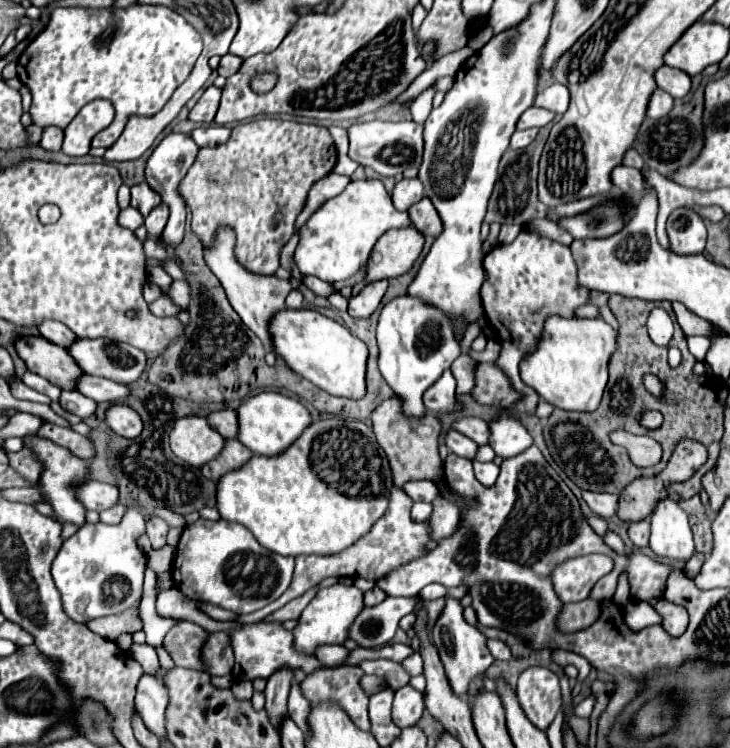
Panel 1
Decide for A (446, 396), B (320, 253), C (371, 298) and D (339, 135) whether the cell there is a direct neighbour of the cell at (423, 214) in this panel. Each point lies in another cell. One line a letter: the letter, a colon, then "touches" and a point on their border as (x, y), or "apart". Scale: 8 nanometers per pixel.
A: apart
B: touches (410, 218)
C: apart
D: apart

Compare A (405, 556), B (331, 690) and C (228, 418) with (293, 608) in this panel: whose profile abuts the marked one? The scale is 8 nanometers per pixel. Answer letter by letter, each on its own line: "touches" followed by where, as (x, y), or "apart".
A: touches (290, 601)
B: apart
C: apart

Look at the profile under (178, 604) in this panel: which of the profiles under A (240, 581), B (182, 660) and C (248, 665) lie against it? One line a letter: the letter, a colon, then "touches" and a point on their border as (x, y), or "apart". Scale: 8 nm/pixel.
A: touches (186, 595)
B: touches (197, 624)
C: touches (236, 628)

